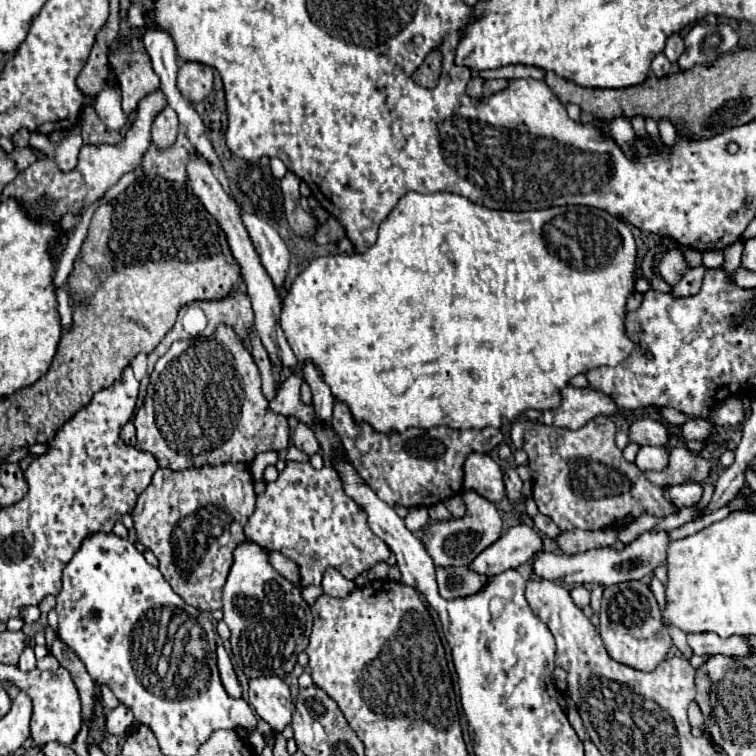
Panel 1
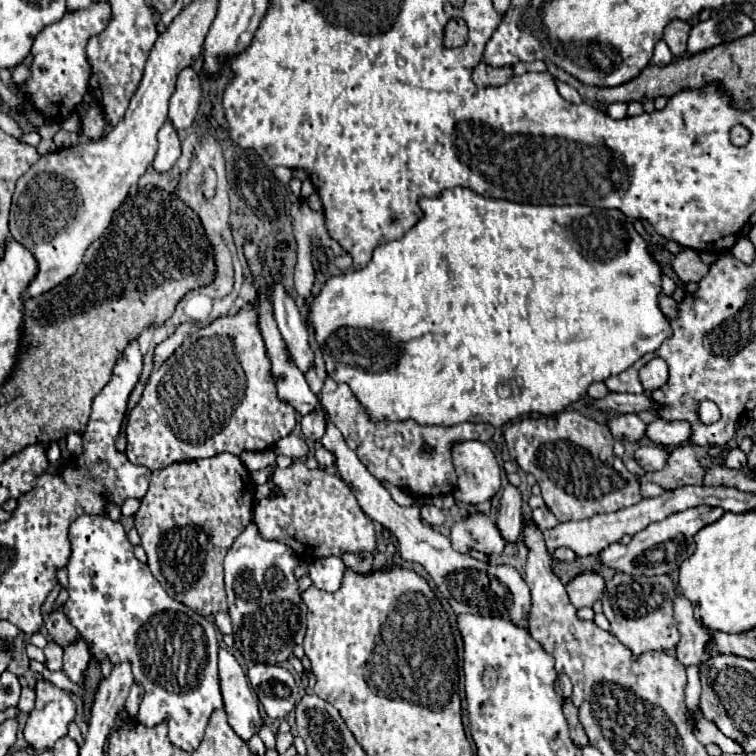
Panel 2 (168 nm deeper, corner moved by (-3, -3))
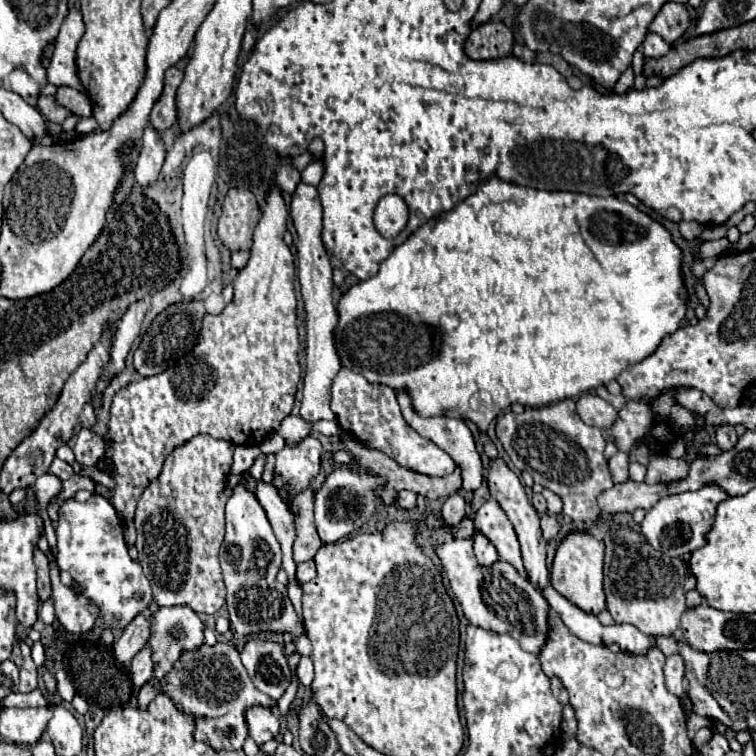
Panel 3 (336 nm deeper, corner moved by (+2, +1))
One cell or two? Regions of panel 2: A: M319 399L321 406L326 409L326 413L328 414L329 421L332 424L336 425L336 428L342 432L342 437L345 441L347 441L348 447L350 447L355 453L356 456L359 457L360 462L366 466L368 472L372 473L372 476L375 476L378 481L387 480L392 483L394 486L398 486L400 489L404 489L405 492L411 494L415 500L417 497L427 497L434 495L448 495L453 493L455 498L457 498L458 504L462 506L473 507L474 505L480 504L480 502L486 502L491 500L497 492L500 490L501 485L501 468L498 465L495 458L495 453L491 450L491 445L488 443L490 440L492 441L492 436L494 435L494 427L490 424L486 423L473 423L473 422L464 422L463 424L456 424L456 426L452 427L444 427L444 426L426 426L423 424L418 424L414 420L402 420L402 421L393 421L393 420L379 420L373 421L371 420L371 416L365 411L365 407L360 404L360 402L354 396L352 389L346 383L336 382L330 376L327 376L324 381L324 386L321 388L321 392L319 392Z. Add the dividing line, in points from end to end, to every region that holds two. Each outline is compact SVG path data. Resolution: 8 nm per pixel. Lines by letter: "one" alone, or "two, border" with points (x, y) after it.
A: two, border (487, 443), (480, 439), (466, 439), (450, 446), (456, 474), (453, 492)

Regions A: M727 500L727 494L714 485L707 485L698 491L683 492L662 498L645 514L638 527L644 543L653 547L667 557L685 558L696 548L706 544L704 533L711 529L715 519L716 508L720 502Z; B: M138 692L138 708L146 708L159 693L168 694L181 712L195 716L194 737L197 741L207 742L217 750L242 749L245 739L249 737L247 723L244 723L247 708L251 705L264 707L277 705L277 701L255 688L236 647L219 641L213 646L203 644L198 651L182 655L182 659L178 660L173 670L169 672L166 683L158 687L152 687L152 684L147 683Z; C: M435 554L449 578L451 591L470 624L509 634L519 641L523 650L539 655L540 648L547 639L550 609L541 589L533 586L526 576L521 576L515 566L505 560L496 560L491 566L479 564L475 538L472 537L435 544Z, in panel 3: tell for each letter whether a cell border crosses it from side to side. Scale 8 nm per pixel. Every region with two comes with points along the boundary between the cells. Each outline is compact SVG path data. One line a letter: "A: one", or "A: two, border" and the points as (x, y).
A: one
B: one
C: one

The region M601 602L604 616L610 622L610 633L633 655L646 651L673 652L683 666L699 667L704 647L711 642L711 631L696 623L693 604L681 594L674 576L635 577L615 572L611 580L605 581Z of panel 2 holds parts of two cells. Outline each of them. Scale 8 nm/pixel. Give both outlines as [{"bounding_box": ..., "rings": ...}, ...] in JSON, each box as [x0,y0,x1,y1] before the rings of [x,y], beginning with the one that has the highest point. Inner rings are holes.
[{"bounding_box":[601,572,681,655],"rings":[[[615,572],[613,578],[605,581],[601,597],[604,616],[610,622],[610,633],[629,648],[633,655],[646,651],[674,652],[681,638],[674,615],[674,602],[680,593],[676,578],[669,574],[641,575],[639,577],[624,572]]]},{"bounding_box":[673,592,711,667],"rings":[[[681,592],[678,593],[673,607],[681,634],[673,652],[675,658],[685,667],[699,667],[704,647],[711,642],[711,631],[696,623],[693,604]]]}]

